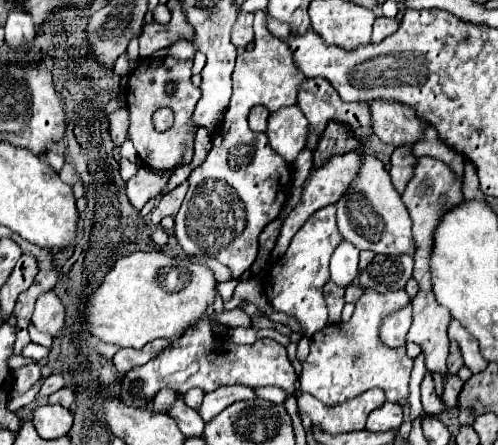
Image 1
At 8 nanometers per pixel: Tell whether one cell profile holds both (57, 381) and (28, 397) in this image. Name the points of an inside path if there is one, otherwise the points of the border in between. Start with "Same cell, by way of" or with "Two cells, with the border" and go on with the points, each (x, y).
Two cells, with the border (38, 396), (38, 392), (40, 391), (42, 384), (44, 384), (44, 380), (46, 380), (46, 378)

